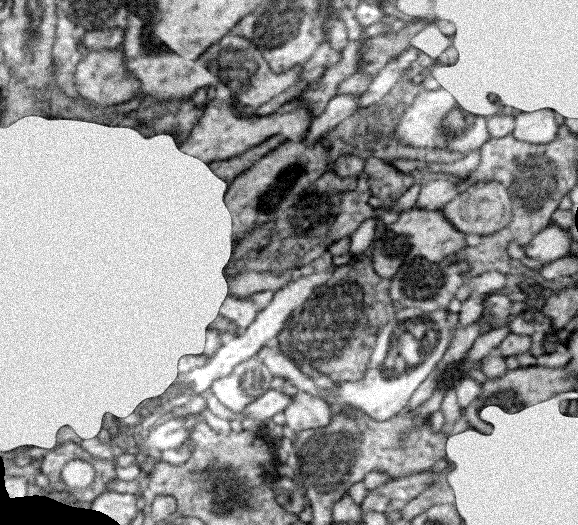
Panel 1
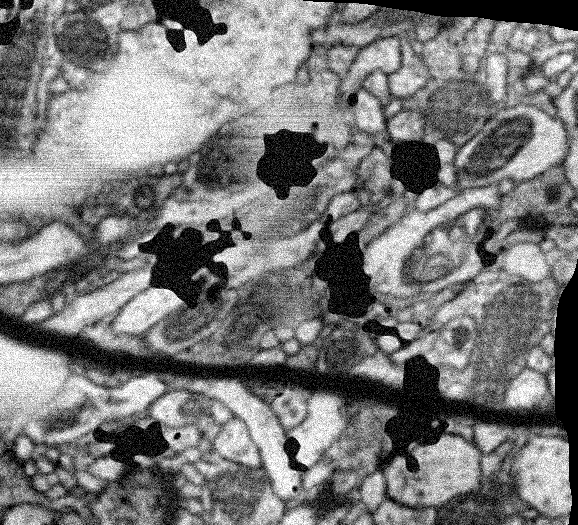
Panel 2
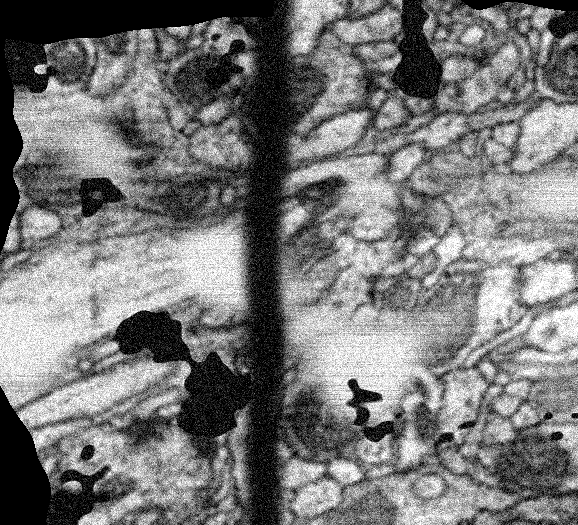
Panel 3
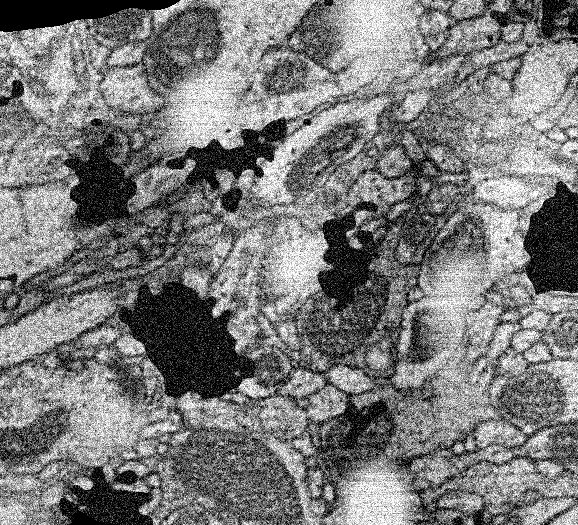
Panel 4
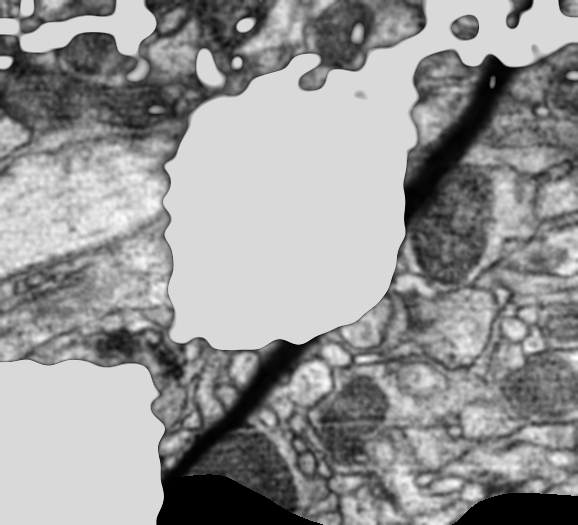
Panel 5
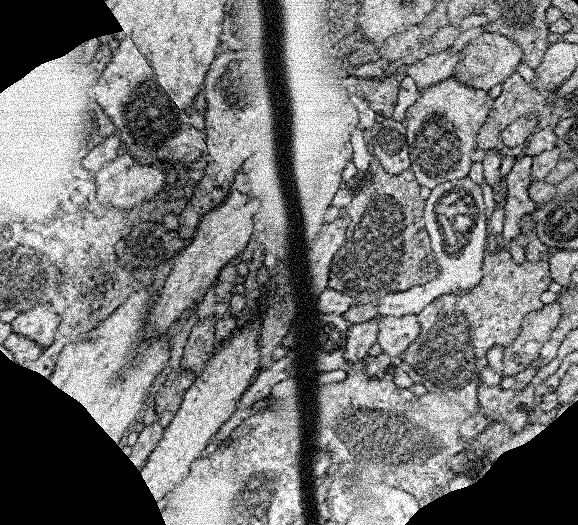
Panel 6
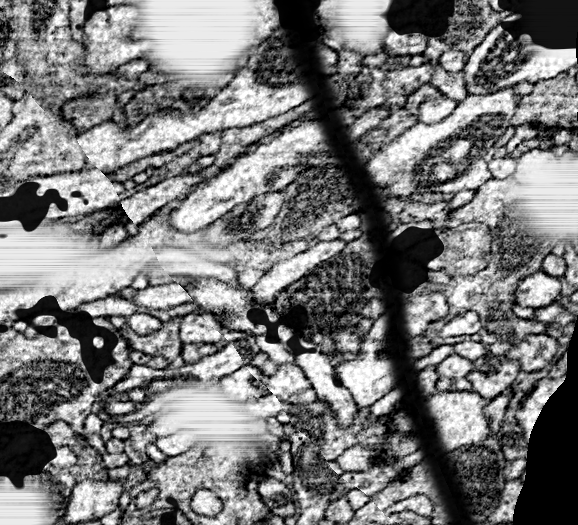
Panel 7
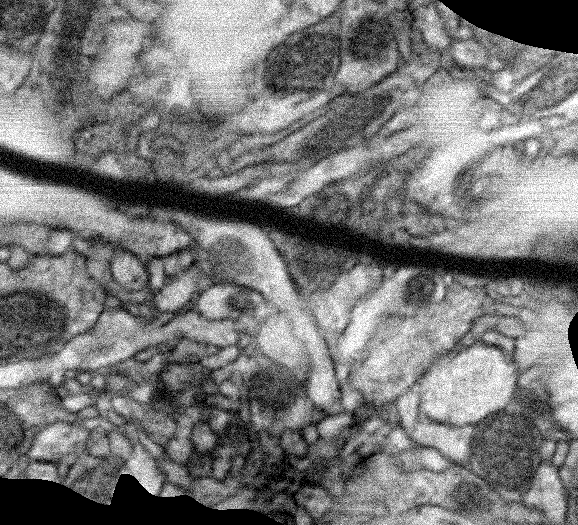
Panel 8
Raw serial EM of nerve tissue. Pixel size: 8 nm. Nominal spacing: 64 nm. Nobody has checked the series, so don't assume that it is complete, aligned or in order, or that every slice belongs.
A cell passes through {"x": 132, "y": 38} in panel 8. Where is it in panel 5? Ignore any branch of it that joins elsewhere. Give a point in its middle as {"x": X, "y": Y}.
{"x": 183, "y": 53}

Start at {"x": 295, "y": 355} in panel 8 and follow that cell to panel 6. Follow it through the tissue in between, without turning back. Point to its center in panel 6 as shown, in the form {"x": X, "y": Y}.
{"x": 397, "y": 334}

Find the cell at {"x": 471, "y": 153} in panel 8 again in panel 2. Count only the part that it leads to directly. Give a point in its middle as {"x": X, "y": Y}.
{"x": 381, "y": 268}

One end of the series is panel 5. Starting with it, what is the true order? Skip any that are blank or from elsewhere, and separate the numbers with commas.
5, 3, 4, 6, 1, 7, 2, 8

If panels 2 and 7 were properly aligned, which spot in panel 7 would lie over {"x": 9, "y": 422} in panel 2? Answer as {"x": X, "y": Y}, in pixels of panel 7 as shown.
{"x": 72, "y": 408}

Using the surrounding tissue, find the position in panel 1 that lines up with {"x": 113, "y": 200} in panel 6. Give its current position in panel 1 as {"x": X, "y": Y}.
{"x": 91, "y": 83}

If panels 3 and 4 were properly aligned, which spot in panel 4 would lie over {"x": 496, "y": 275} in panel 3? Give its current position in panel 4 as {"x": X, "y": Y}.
{"x": 510, "y": 210}

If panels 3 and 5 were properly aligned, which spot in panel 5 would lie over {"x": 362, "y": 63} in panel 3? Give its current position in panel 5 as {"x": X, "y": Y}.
{"x": 411, "y": 6}

